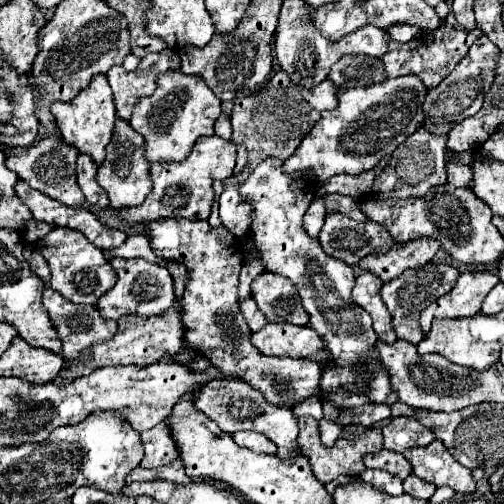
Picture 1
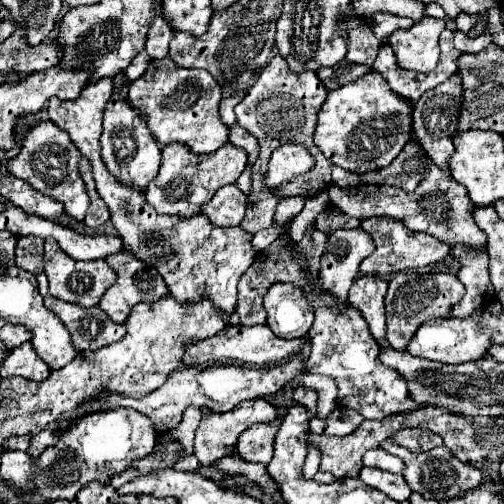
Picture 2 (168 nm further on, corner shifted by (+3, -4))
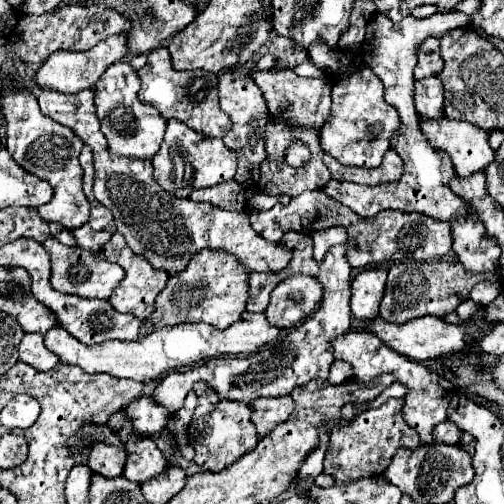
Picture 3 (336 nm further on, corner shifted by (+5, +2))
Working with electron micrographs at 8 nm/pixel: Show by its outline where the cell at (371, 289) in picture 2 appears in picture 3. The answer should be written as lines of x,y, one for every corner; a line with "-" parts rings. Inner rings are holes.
384,267
368,269
354,277
350,309
356,319
370,321
370,319
378,317
378,307
384,297
384,285
386,285
386,269

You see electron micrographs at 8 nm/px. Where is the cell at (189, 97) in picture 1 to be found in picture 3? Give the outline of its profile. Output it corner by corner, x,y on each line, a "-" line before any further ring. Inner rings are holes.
166,47
152,49
148,53
146,65
138,71
142,81
140,101
156,107
164,119
178,119
192,129
204,133
206,137
224,137
230,129
230,117
222,113
218,105
218,77
206,71
176,71
170,63
170,53

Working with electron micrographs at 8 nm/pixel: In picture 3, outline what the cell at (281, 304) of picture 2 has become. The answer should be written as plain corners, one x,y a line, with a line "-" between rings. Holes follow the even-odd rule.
294,275
284,279
270,295
266,309
268,321
278,329
296,327
298,321
310,317
322,301
324,287
316,277

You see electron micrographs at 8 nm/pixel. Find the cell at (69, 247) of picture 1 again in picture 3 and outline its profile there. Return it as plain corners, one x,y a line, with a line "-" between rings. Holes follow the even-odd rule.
50,237
44,241
46,251
52,259
52,277
50,283
56,291
86,297
86,299
110,299
112,291
120,285
124,279
124,269
116,263
110,263
102,257
102,253
78,249
78,247
66,247
58,239

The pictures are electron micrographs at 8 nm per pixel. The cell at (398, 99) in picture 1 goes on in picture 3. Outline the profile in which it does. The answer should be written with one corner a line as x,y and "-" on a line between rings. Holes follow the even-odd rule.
364,65
362,69
354,71
350,77
344,77
342,81
334,83
334,87
332,87
332,117
320,133
320,145
326,153
330,153
342,165
378,167
382,163
384,153
390,149
390,137
394,135
396,129
398,129
398,113
394,111
392,105
388,105
384,101
382,81
378,81
378,77
374,77
372,69
368,69

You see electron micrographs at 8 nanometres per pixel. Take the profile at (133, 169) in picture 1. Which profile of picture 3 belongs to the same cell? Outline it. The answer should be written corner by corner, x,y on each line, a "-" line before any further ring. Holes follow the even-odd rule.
114,63
108,67
102,77
94,85
94,103
98,109
98,119
102,123
102,133
108,139
108,147
112,155
136,157
136,159
152,159
166,131
166,119
152,105
144,105
136,95
140,89
140,79
130,63

